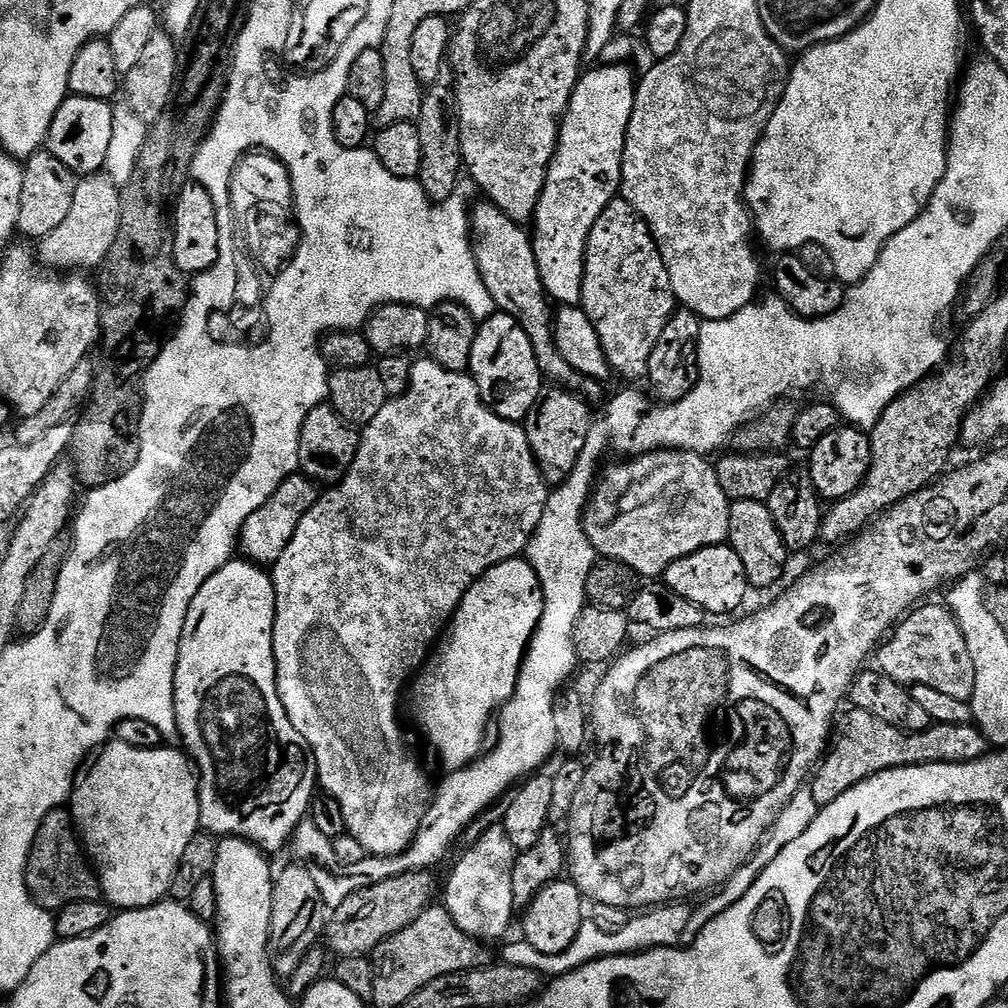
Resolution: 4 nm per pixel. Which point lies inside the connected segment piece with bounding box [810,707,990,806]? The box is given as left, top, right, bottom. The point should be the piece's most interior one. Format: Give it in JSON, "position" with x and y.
{"position":[863,746]}

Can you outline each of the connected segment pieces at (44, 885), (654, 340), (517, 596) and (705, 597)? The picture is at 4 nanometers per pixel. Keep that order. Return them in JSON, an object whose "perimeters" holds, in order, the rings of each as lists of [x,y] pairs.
{"perimeters":[[[[53,809],[53,812],[44,816],[28,855],[24,881],[34,902],[53,914],[70,906],[70,902],[101,899],[100,880],[82,847],[71,811]]],[[[623,198],[610,201],[590,230],[579,307],[594,326],[613,373],[624,380],[643,381],[650,354],[654,354],[678,301],[648,224]]],[[[527,559],[507,560],[482,574],[466,590],[462,602],[456,607],[447,628],[444,629],[434,651],[429,655],[422,672],[411,681],[412,712],[420,723],[428,740],[440,751],[440,760],[444,763],[445,773],[462,770],[467,764],[479,760],[485,751],[484,735],[488,732],[488,723],[493,723],[494,714],[514,694],[520,667],[528,643],[536,633],[538,622],[542,618],[544,595],[538,574]]],[[[727,543],[715,544],[709,548],[698,550],[686,558],[678,558],[662,577],[663,583],[674,594],[682,594],[690,602],[694,602],[709,617],[724,616],[727,612],[739,613],[744,599],[750,593],[750,585],[746,578],[746,569],[738,559],[738,554]]]]}

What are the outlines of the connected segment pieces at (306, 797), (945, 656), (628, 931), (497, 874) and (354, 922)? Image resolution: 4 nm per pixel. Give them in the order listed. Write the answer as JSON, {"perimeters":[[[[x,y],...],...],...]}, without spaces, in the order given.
{"perimeters":[[[[233,558],[226,566],[222,566],[194,594],[194,602],[190,602],[190,610],[186,614],[186,626],[182,630],[180,649],[178,650],[178,666],[174,678],[174,702],[176,703],[176,721],[180,727],[180,740],[190,757],[195,771],[198,773],[200,785],[200,826],[205,833],[217,838],[236,836],[240,840],[249,840],[261,852],[273,854],[289,847],[296,828],[308,815],[308,807],[318,791],[316,760],[308,749],[308,743],[294,730],[286,710],[282,706],[282,698],[276,689],[276,659],[274,658],[274,618],[276,617],[276,591],[272,585],[271,575],[261,565],[253,564],[244,558]]],[[[932,602],[921,603],[907,613],[877,647],[875,667],[899,684],[930,686],[950,698],[971,701],[976,689],[976,671],[966,638],[947,606],[928,603]]],[[[682,902],[658,906],[631,917],[626,926],[617,932],[617,934],[603,933],[588,918],[579,927],[577,937],[574,938],[573,942],[571,942],[570,946],[562,954],[544,954],[540,950],[535,949],[527,940],[518,938],[516,942],[505,943],[503,945],[505,948],[500,958],[506,965],[520,966],[523,969],[534,970],[546,978],[565,976],[565,974],[584,965],[588,965],[592,961],[601,960],[602,957],[625,956],[630,953],[644,952],[646,949],[675,947],[680,941],[682,932],[686,930],[690,912],[691,907]]],[[[501,835],[500,840],[488,839],[471,841],[469,848],[472,849],[453,866],[448,885],[442,888],[442,904],[448,909],[450,918],[454,918],[462,931],[481,942],[503,941],[512,924],[512,915],[517,911],[514,889],[510,887],[511,872],[518,855],[516,848],[506,835]]],[[[431,871],[404,873],[398,877],[387,878],[377,885],[359,888],[346,902],[331,909],[326,920],[326,948],[337,957],[368,956],[394,934],[398,934],[414,918],[418,918],[433,903],[432,895],[437,895],[438,884]]]]}

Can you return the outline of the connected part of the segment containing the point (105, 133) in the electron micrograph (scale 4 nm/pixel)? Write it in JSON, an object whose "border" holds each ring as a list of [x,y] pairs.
{"border":[[[69,95],[62,102],[58,114],[54,114],[54,122],[50,126],[46,141],[47,151],[52,152],[54,158],[58,158],[58,162],[76,173],[77,177],[97,175],[106,162],[106,150],[110,150],[114,126],[113,111],[113,105],[109,101]]]}

